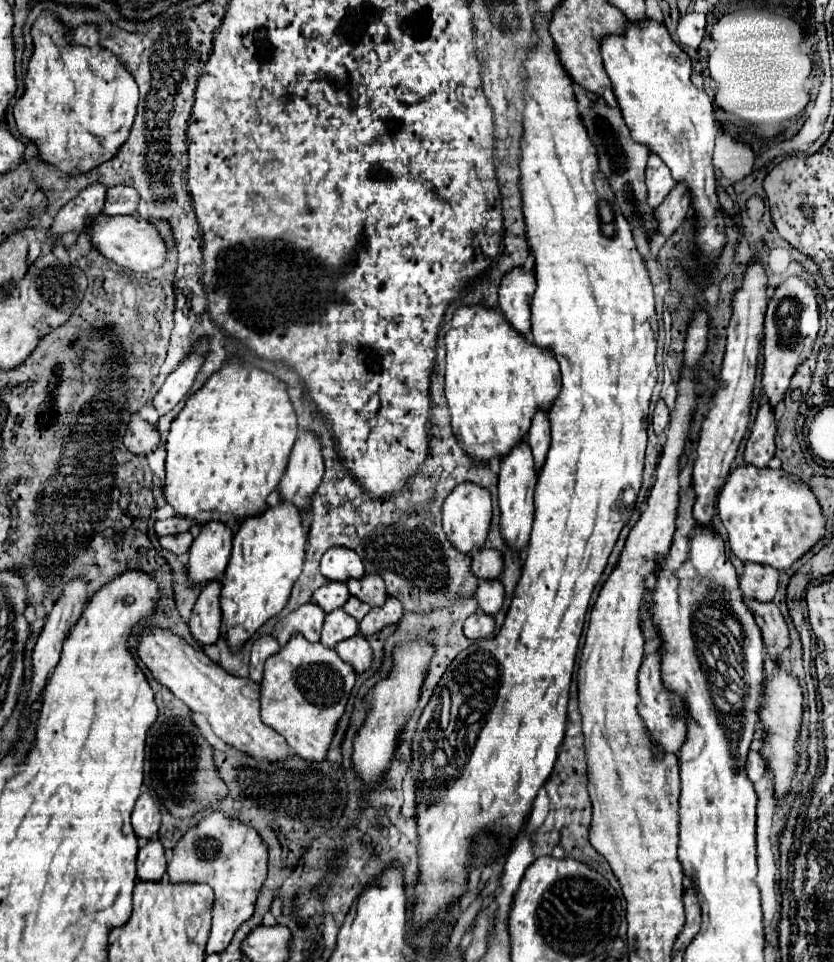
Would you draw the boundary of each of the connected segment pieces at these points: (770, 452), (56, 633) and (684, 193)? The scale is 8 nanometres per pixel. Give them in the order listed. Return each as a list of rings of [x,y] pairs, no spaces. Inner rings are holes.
[[[762,402],[758,408],[758,416],[754,420],[750,438],[746,442],[744,460],[756,468],[766,468],[770,458],[774,456],[774,434],[776,434],[776,418],[770,402]]]
[[[76,576],[76,578],[68,580],[68,584],[64,586],[64,592],[62,592],[60,598],[56,600],[56,606],[54,606],[52,612],[48,614],[46,626],[44,626],[42,634],[38,636],[38,642],[36,642],[34,654],[32,654],[32,658],[34,658],[34,662],[32,662],[32,672],[34,672],[34,676],[32,676],[32,690],[30,690],[28,704],[32,704],[32,702],[38,698],[38,694],[42,692],[42,688],[44,688],[44,684],[46,684],[46,678],[54,672],[54,668],[56,668],[56,664],[58,664],[58,658],[60,658],[60,652],[62,652],[62,642],[64,642],[68,630],[72,628],[72,624],[80,618],[82,608],[84,608],[84,604],[86,604],[86,598],[88,598],[86,582],[84,582],[84,578]]]
[[[678,182],[672,188],[672,192],[664,198],[664,202],[656,208],[658,232],[668,238],[682,224],[688,208],[690,208],[690,192],[684,182]]]

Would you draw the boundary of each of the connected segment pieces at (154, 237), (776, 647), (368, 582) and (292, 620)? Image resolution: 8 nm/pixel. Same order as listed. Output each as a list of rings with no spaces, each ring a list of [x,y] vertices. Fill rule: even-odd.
[[[138,212],[116,218],[104,218],[104,214],[98,214],[90,224],[90,236],[94,248],[100,254],[124,268],[130,268],[132,272],[150,272],[164,266],[166,262],[166,242],[162,240],[156,226],[148,218],[142,218]]]
[[[744,596],[742,600],[744,600],[746,608],[754,614],[754,620],[762,630],[766,656],[770,660],[782,660],[786,656],[788,646],[790,646],[784,616],[780,614],[780,610],[776,608],[774,602],[758,602],[758,600],[748,598],[748,596]]]
[[[364,574],[362,578],[350,578],[346,584],[348,584],[350,594],[360,598],[362,602],[366,602],[370,606],[384,604],[384,598],[386,598],[384,580],[378,578],[376,574]]]
[[[306,602],[304,606],[290,612],[284,620],[276,622],[274,636],[280,642],[280,646],[284,646],[288,642],[292,632],[300,632],[310,642],[318,642],[322,622],[324,622],[324,610],[320,610],[320,606],[316,606],[314,602]]]

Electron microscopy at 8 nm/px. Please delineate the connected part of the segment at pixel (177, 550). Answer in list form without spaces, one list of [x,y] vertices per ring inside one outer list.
[[[182,532],[182,534],[170,534],[170,536],[162,536],[160,538],[160,544],[164,546],[164,548],[168,548],[168,550],[172,550],[174,554],[178,554],[178,556],[182,556],[184,552],[188,552],[188,548],[190,548],[190,544],[192,544],[192,534],[190,532]]]

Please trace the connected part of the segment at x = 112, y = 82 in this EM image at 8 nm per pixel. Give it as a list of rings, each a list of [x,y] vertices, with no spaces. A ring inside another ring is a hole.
[[[44,10],[30,28],[32,56],[28,62],[26,90],[14,106],[16,126],[22,136],[38,144],[38,156],[44,162],[58,166],[64,174],[88,172],[92,166],[106,162],[124,144],[134,122],[138,106],[138,84],[120,60],[104,48],[88,48],[72,40],[72,28],[56,18],[54,12]]]

